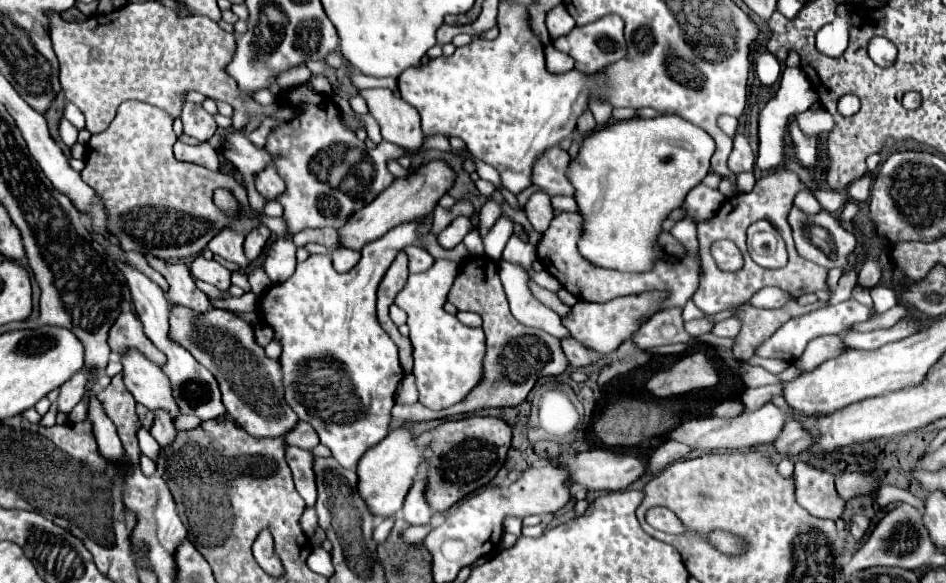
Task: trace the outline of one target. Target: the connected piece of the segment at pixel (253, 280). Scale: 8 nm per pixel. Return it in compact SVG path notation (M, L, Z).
M263 266L253 268L253 270L247 274L247 278L249 278L249 284L251 284L251 292L257 294L257 296L261 296L261 294L263 294L265 290L269 290L269 286L273 284L273 282L269 280L269 276L263 272Z

